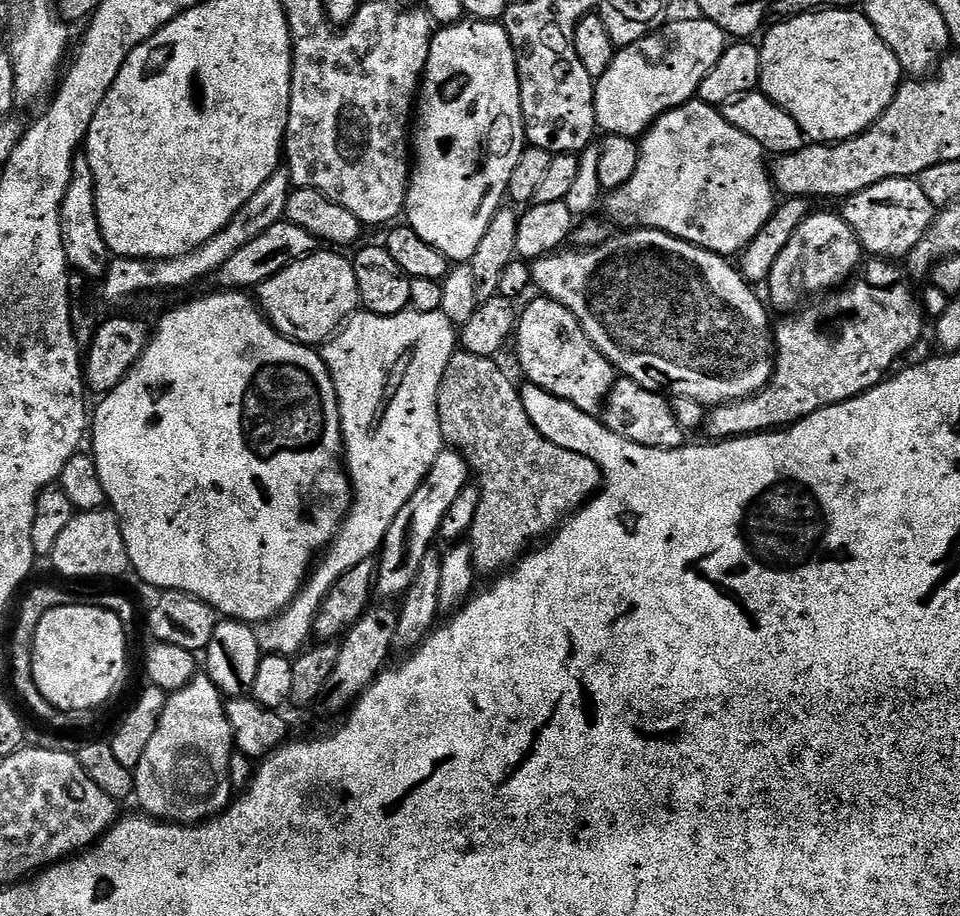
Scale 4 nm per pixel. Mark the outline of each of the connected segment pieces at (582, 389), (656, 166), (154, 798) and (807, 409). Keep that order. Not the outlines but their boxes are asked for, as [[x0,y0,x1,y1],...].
[[514,298,618,413],[602,98,778,258],[134,674,234,824],[706,258,926,442]]

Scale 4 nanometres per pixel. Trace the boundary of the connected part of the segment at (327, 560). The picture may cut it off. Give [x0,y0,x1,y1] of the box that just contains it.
[255,310,457,658]

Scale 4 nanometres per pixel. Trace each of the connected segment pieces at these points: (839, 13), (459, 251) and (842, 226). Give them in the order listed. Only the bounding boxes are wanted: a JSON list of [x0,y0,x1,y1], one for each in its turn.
[[759,8,902,141],[406,18,525,261],[766,212,862,310]]

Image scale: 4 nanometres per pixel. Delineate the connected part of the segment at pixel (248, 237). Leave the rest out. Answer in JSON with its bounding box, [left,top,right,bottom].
[102,170,290,304]

